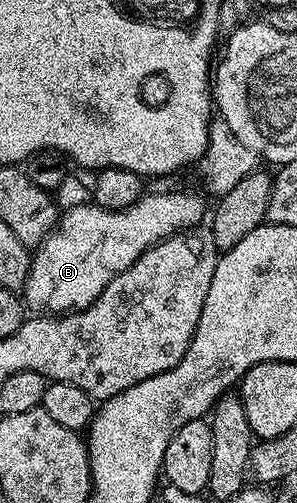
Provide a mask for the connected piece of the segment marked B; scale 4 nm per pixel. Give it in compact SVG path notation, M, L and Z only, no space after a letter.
M169 190L162 194L152 194L147 193L140 197L140 199L135 200L130 206L126 206L122 210L106 210L105 208L99 208L96 203L83 204L82 206L74 206L73 208L67 209L59 217L56 223L56 227L47 233L41 239L38 247L35 249L34 255L32 256L32 264L28 268L28 277L24 283L22 289L22 299L29 309L35 310L40 314L67 314L70 312L75 312L82 308L88 308L92 303L98 299L102 294L102 290L106 290L106 286L110 283L115 276L122 274L130 266L134 266L134 262L140 255L146 250L150 250L156 244L161 244L164 240L169 240L171 236L177 236L180 232L186 232L190 228L195 228L201 223L200 220L206 216L206 208L204 212L204 204L195 196L192 192L176 192L176 190Z

